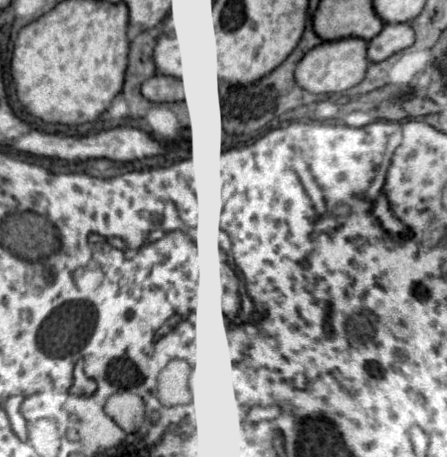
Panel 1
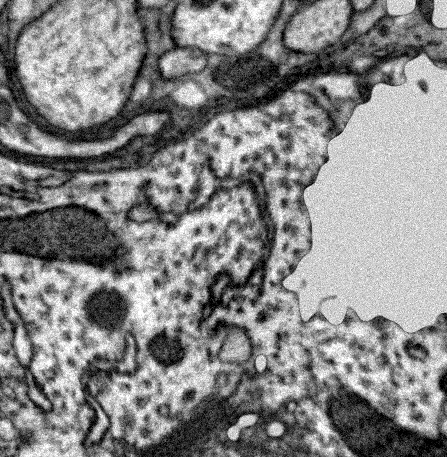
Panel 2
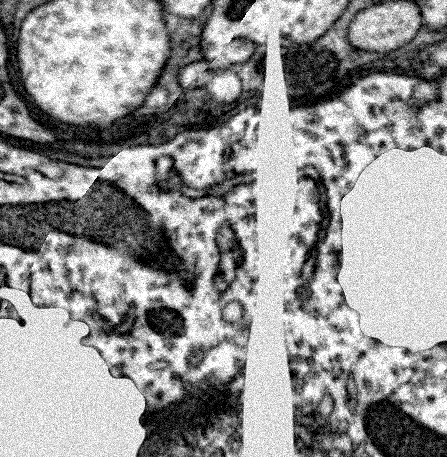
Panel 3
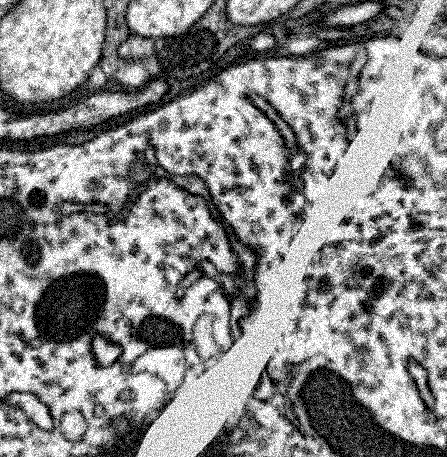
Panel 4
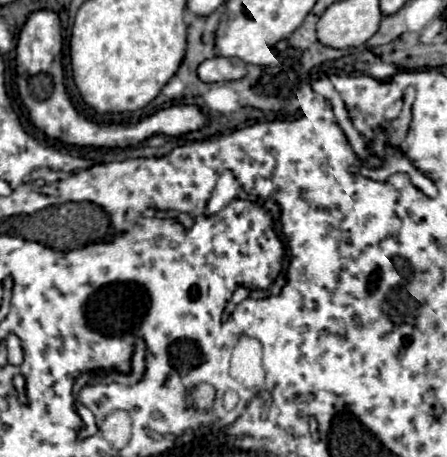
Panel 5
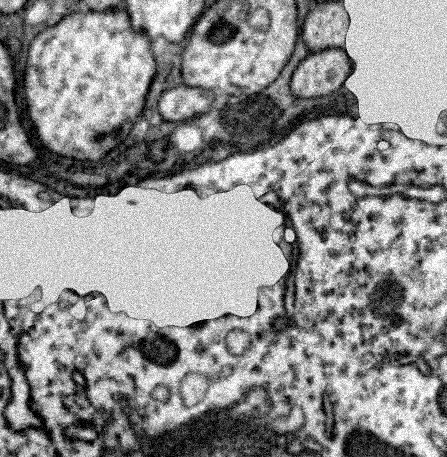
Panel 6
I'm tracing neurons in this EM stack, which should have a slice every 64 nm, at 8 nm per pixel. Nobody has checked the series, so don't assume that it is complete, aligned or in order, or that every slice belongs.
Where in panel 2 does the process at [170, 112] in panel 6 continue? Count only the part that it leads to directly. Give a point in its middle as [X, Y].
[179, 61]

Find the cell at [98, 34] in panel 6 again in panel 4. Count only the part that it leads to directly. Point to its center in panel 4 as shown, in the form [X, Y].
[49, 47]

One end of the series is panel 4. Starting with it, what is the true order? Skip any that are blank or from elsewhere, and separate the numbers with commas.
4, 1, 5, 2, 3, 6

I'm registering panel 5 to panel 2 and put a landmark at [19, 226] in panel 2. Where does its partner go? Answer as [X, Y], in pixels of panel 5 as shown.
[33, 218]

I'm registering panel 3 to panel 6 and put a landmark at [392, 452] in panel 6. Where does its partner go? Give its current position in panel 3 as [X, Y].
[416, 431]

